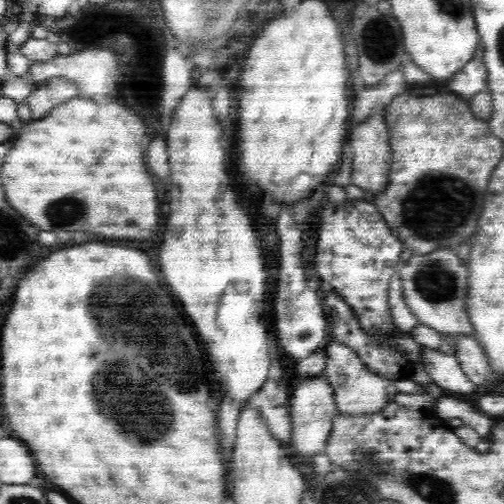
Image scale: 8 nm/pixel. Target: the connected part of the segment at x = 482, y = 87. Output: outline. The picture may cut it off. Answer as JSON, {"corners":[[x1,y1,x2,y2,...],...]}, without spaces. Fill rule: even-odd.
{"corners":[[474,58,470,63,465,65,465,68,460,72,454,74,450,80,448,80,450,91,460,96,460,98,472,98,476,94,487,90,487,69,483,64,482,59]]}

